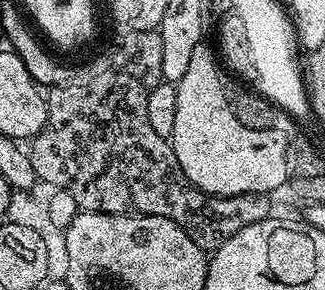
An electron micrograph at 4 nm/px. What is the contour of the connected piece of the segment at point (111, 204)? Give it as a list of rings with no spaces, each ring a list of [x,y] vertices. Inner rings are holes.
[[[160,31],[129,32],[118,48],[102,54],[98,60],[84,65],[78,83],[48,89],[47,118],[43,130],[32,137],[28,145],[29,161],[38,181],[49,188],[71,194],[73,202],[83,212],[115,212],[138,216],[162,216],[173,220],[207,254],[217,251],[231,234],[239,234],[243,226],[270,219],[271,202],[263,192],[248,192],[238,196],[210,196],[189,183],[187,174],[175,158],[172,143],[151,130],[147,122],[147,98],[155,86],[162,83],[163,42]]]

